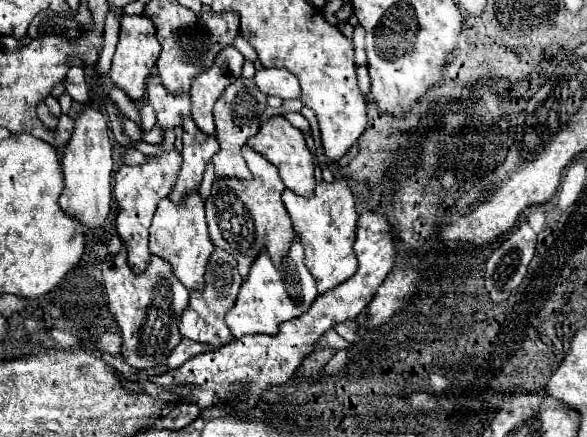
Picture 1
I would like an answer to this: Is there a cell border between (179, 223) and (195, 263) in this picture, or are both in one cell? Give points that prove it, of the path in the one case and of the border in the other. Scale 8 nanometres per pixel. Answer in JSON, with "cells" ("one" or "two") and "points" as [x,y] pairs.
{"cells":"one","points":[[186,244]]}

